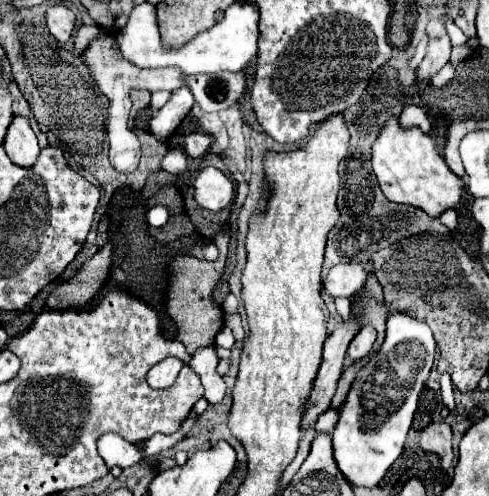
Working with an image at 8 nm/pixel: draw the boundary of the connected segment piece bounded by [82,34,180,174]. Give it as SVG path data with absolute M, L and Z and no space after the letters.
M110 34L90 40L88 48L82 52L82 60L88 66L90 78L96 82L100 92L109 100L106 134L108 134L108 142L110 142L110 162L120 174L130 174L130 172L134 172L138 168L140 154L142 154L142 146L140 146L138 136L128 128L128 114L130 114L132 106L129 98L130 90L150 88L150 92L156 92L156 90L172 92L172 90L176 90L180 86L180 72L178 72L178 68L150 70L150 68L138 68L136 64L130 64L122 56L116 38L110 36Z

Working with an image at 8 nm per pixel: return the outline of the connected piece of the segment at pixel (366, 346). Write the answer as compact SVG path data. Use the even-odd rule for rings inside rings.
M372 326L360 328L358 334L354 336L354 340L352 340L350 346L348 346L348 356L350 356L352 360L360 360L360 358L368 356L370 350L372 350L372 346L374 346L374 342L376 342L376 332L374 332L374 328L372 328Z

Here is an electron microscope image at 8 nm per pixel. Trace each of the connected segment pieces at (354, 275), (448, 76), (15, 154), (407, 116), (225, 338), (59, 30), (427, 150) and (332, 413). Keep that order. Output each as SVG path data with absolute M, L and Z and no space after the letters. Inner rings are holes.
M336 264L322 280L322 288L332 298L352 298L366 282L366 270L362 264Z
M446 64L442 70L432 78L432 84L434 86L444 86L444 84L448 84L452 78L454 78L454 74L456 74L456 70L454 70L454 66L452 64Z
M14 116L6 140L4 150L8 158L18 166L34 166L34 160L38 158L40 146L38 138L30 126L30 122L24 116Z
M406 106L400 116L402 116L404 124L418 124L424 132L430 132L430 128L432 128L428 110L424 106Z
M224 326L224 328L218 332L214 344L216 344L216 346L222 346L222 348L232 348L232 346L234 346L234 334L232 334L232 330L228 330L228 328Z
M56 4L56 20L54 20L54 38L58 42L68 42L68 38L74 32L74 12L66 8L64 4Z
M398 114L386 120L372 144L372 168L390 202L422 208L430 216L440 216L444 210L458 208L462 202L464 182L448 168L438 150L434 150L434 140L418 126L404 128Z
M334 408L326 410L316 422L316 432L328 432L330 434L332 428L336 426L336 420L338 420L338 410L334 410Z

